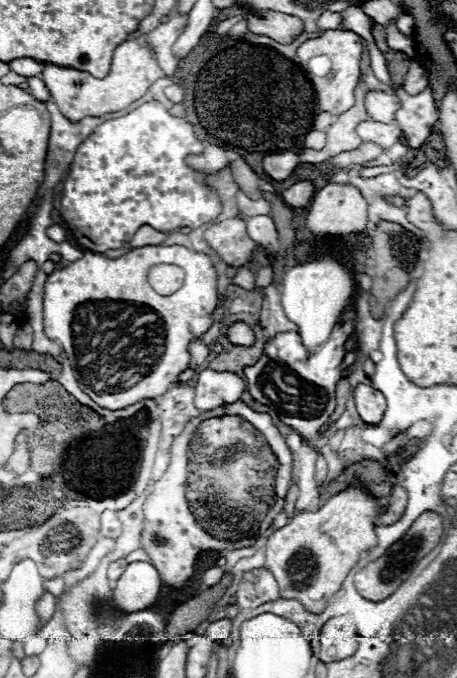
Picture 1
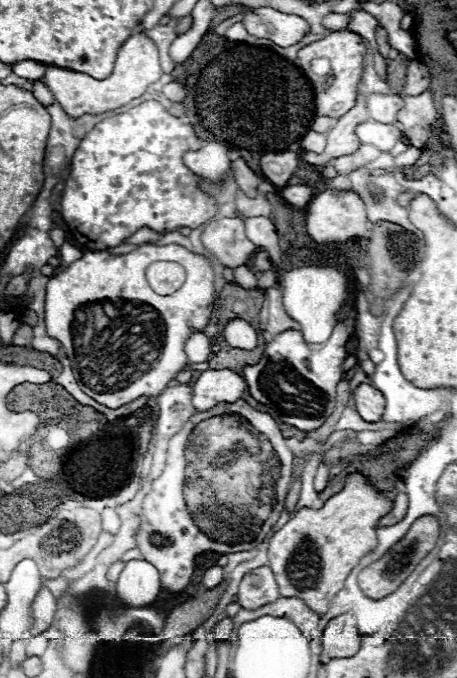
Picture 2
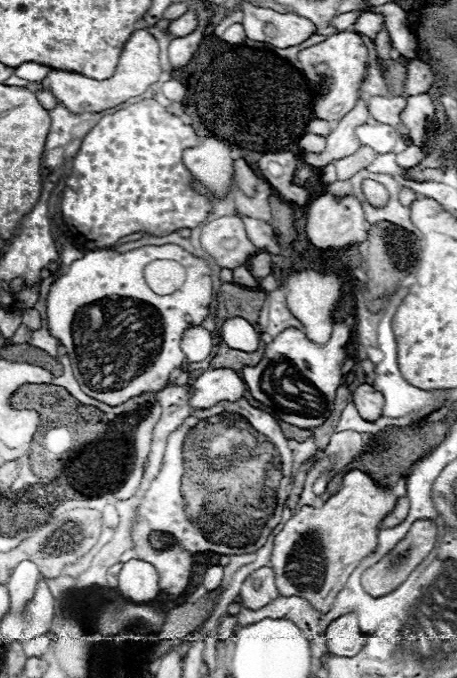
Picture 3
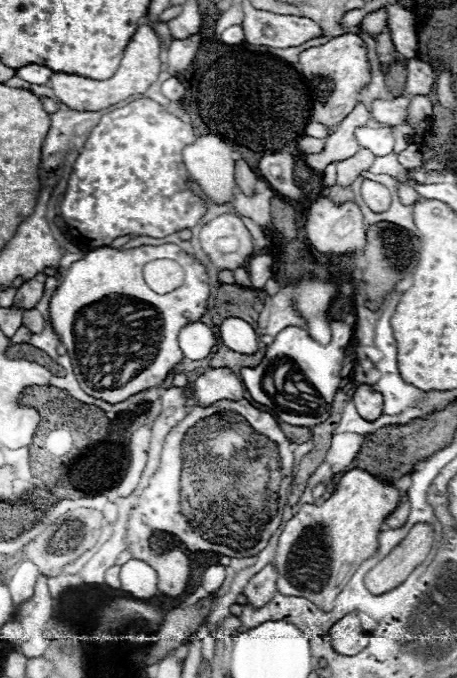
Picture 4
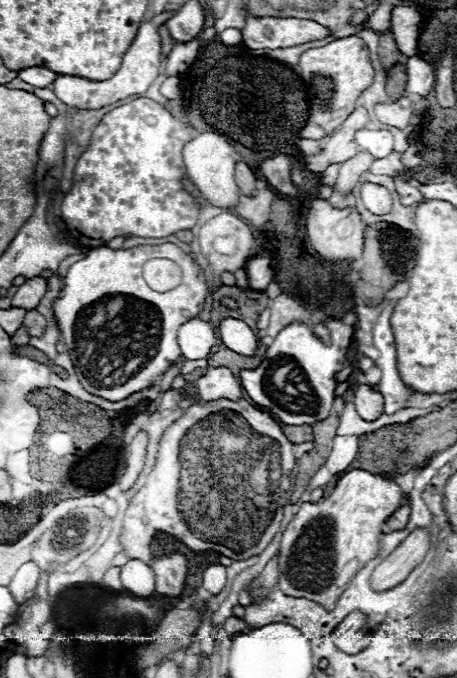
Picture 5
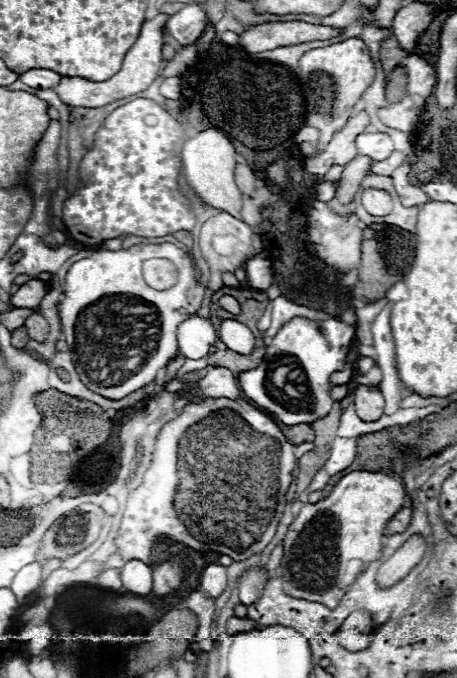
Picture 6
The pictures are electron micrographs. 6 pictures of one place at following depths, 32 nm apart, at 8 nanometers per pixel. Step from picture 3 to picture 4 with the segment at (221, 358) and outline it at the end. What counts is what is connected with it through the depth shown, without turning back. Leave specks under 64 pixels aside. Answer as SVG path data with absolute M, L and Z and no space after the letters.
M222 342L218 344L218 352L210 358L210 366L212 368L232 368L234 372L238 372L240 368L246 366L258 366L264 358L264 344L260 344L260 350L256 350L254 354L240 354L234 350L228 350L228 346L224 346Z

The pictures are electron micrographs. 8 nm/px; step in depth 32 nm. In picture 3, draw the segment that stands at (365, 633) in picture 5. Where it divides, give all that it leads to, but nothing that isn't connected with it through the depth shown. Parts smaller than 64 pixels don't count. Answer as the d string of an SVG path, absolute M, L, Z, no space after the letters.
M344 614L330 622L324 632L326 650L332 656L354 656L366 644L366 636L358 628L354 614Z

